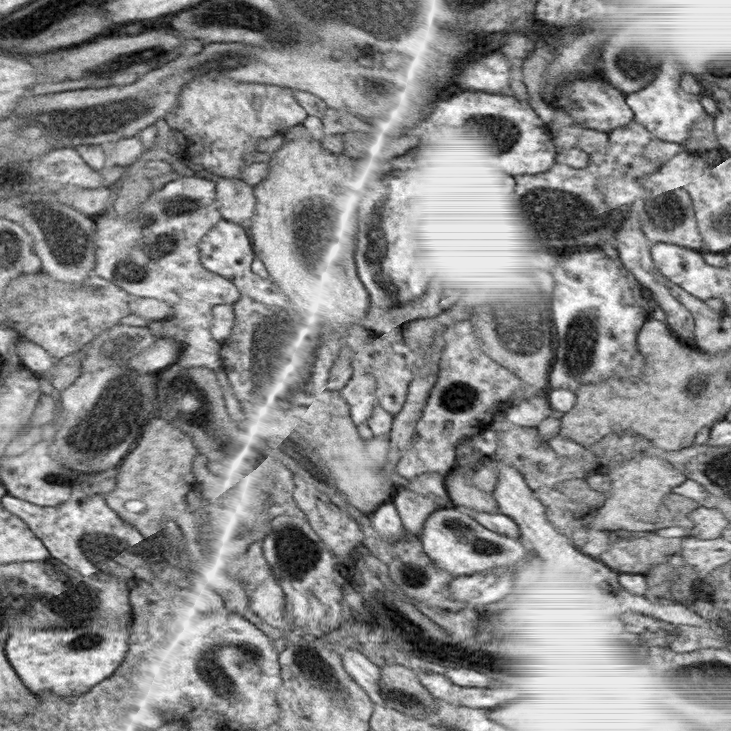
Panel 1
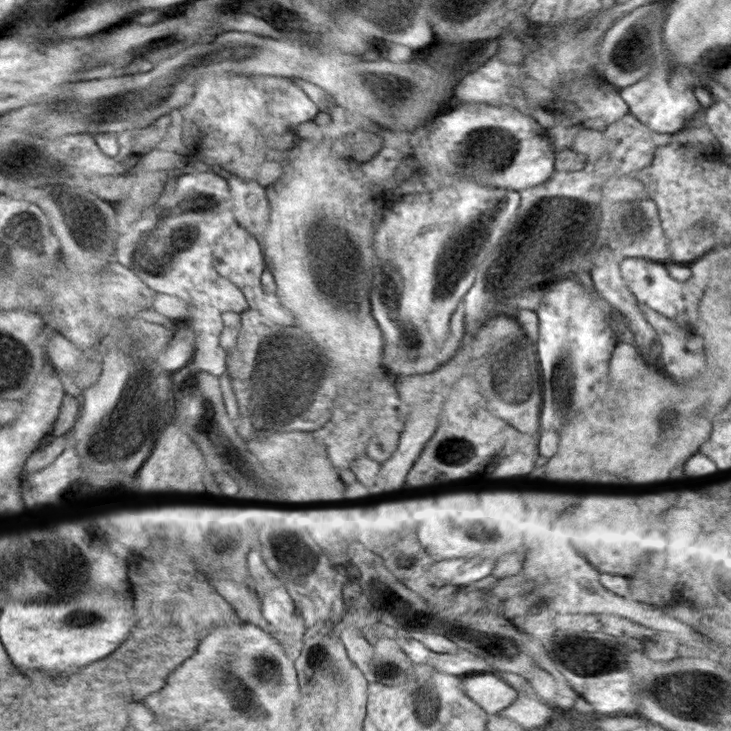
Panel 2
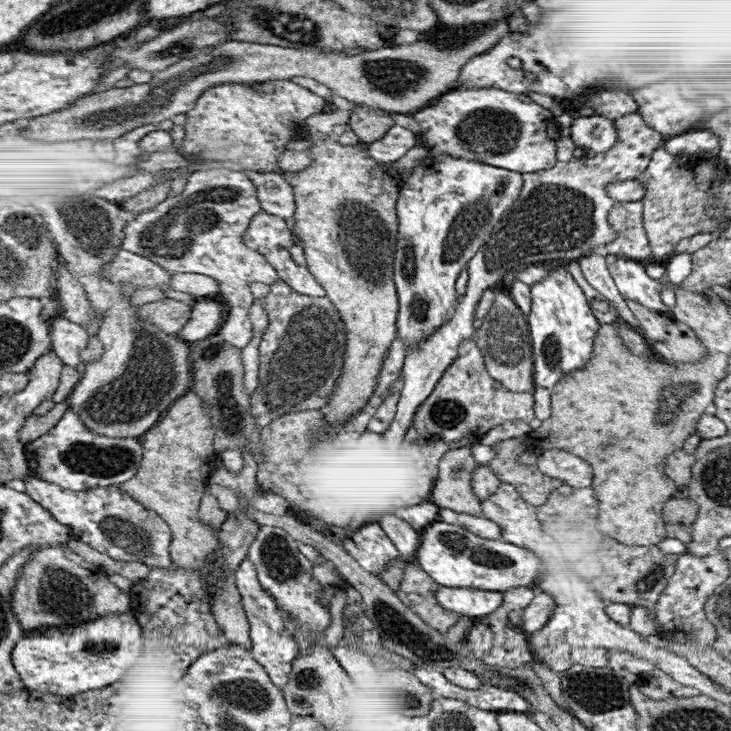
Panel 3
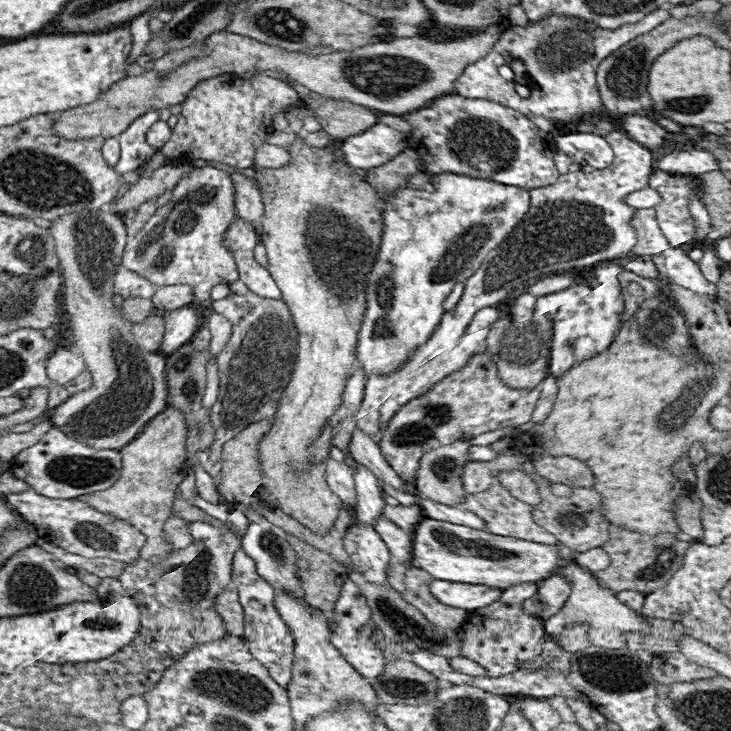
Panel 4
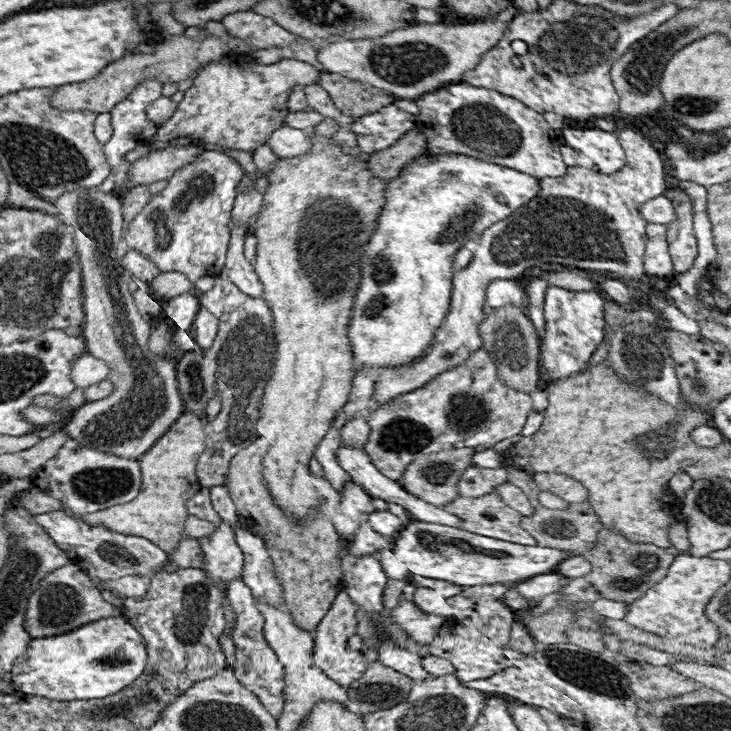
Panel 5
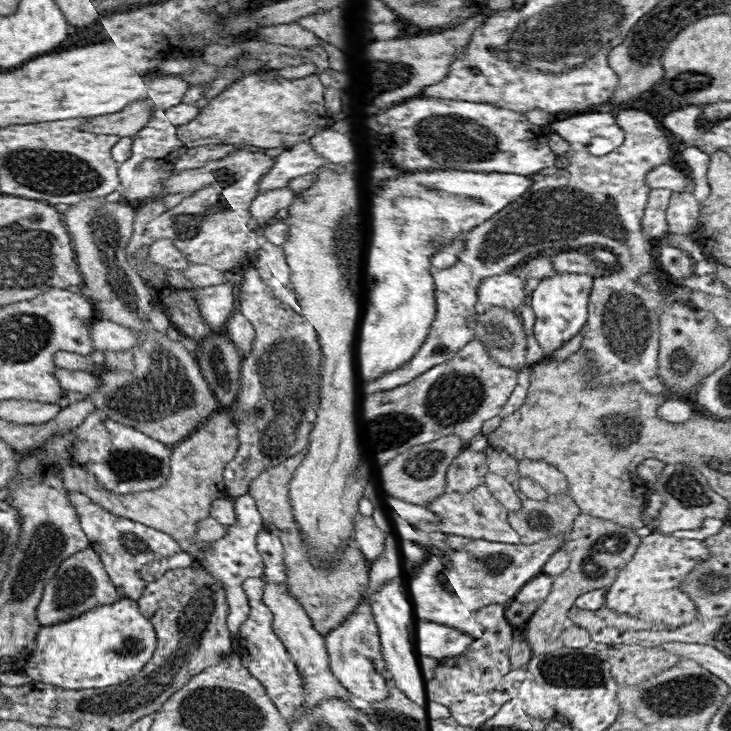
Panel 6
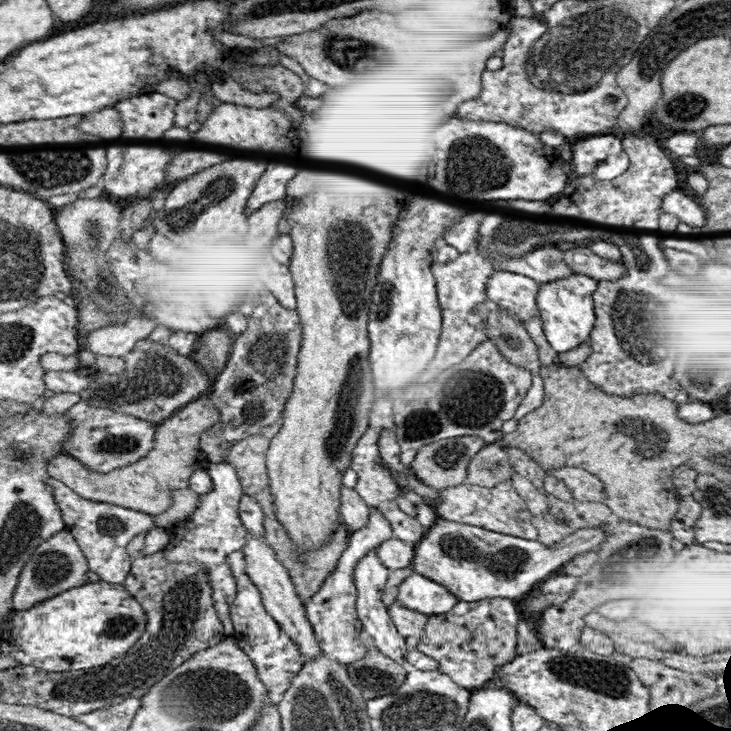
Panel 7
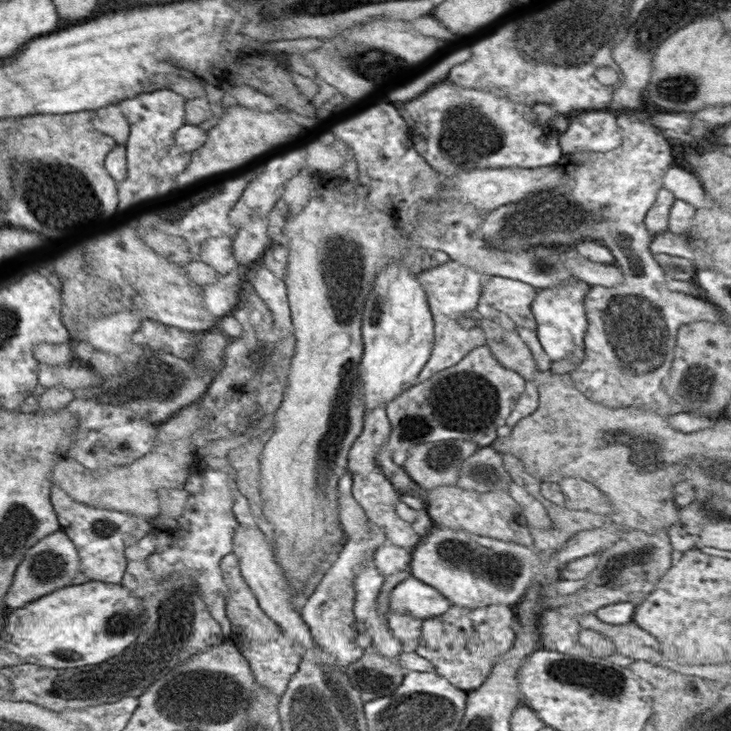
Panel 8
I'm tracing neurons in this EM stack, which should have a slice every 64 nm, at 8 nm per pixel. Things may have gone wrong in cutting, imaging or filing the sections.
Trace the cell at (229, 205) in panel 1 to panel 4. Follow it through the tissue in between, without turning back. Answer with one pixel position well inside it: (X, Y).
(249, 202)

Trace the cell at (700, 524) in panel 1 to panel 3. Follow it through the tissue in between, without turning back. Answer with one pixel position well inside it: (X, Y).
(725, 484)

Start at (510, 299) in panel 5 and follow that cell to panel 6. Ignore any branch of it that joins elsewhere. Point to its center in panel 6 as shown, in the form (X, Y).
(504, 290)

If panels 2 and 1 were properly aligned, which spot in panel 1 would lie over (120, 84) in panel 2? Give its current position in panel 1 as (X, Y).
(106, 94)

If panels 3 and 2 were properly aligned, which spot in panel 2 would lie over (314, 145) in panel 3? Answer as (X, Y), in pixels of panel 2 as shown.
(302, 157)

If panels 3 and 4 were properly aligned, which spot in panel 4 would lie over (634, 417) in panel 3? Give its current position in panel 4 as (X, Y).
(645, 411)

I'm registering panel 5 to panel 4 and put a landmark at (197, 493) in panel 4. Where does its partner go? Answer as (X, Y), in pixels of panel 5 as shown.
(212, 505)

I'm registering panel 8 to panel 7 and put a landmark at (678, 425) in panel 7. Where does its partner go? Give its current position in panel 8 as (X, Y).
(676, 434)

